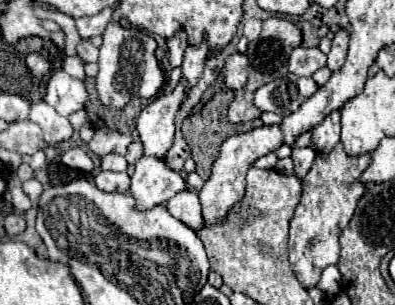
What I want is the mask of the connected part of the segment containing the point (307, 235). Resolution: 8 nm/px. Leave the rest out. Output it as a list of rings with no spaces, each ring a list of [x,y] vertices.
[[[337,143],[329,153],[317,153],[313,167],[303,177],[303,195],[291,219],[289,231],[289,261],[303,287],[317,285],[321,271],[339,263],[339,235],[351,221],[357,201],[365,193],[361,175],[369,165],[371,153],[351,157],[343,151],[343,145]]]

